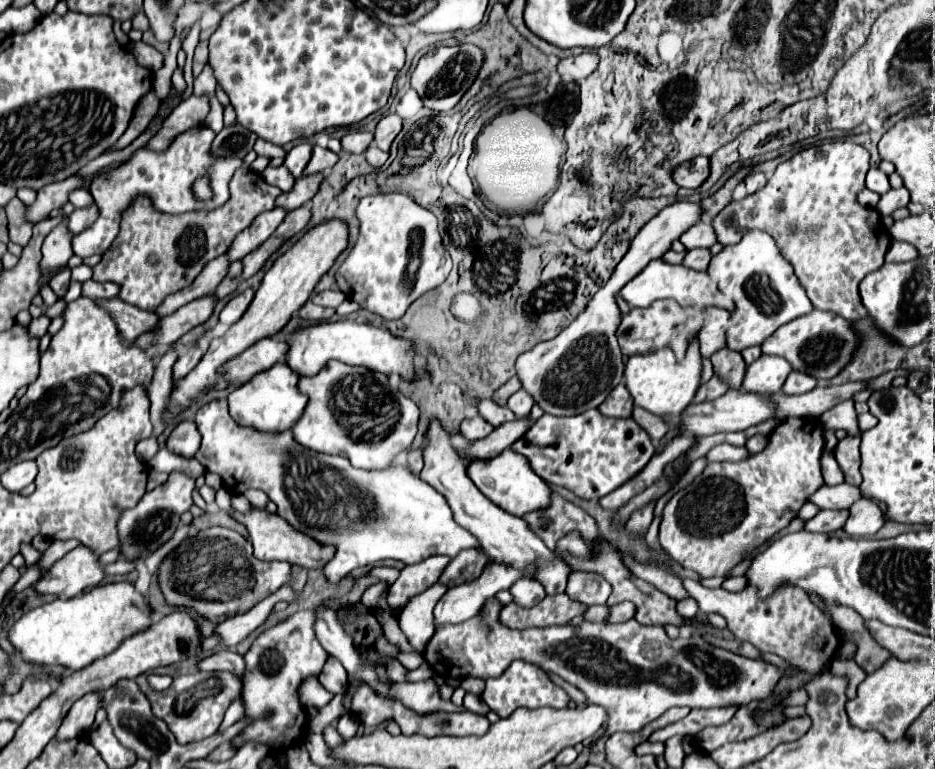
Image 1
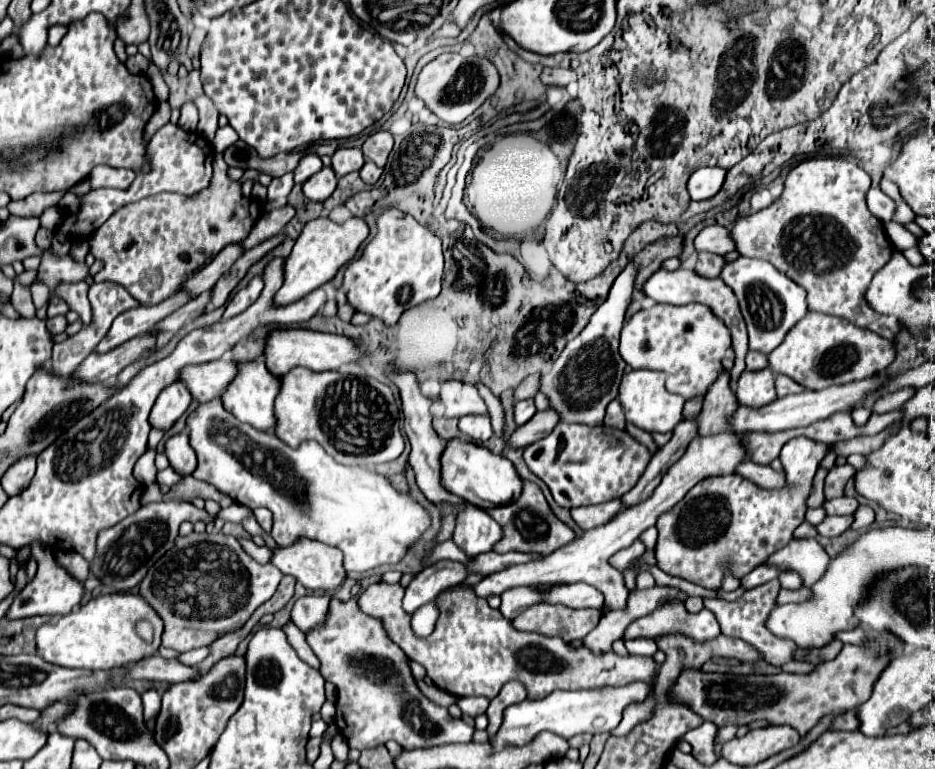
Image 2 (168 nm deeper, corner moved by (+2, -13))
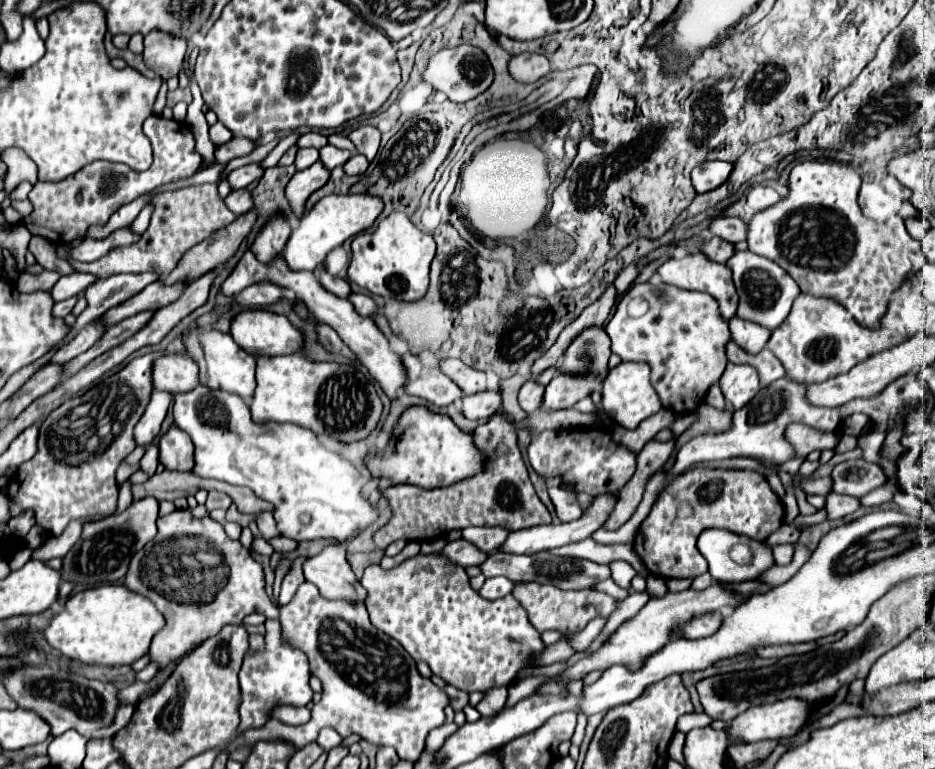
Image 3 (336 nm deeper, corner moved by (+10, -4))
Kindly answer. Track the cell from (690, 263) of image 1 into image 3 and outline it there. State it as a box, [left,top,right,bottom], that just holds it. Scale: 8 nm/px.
[701,238,735,264]

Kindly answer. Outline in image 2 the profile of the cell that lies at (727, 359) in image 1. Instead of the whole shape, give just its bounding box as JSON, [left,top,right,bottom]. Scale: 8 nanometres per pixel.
[697,373,739,435]

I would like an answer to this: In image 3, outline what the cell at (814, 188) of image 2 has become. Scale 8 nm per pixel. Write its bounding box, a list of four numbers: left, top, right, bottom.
[747,160,907,328]

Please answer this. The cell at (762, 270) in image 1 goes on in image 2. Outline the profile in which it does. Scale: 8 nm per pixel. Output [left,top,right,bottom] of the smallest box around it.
[721,257,807,353]

